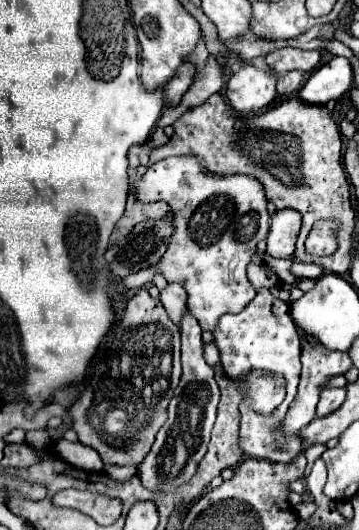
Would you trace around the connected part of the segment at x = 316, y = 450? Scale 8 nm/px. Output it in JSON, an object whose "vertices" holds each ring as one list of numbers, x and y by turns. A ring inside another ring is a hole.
{"vertices":[[315,444,306,449,305,456,307,459,307,465,305,468,305,477,307,477,307,475,310,474,314,462,316,461,318,457,322,455,322,453,326,449,327,449,327,446,323,444]]}

